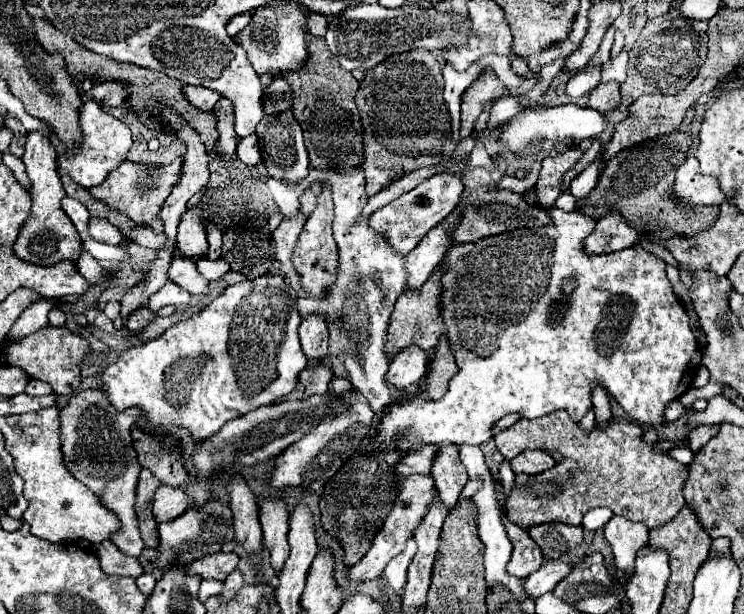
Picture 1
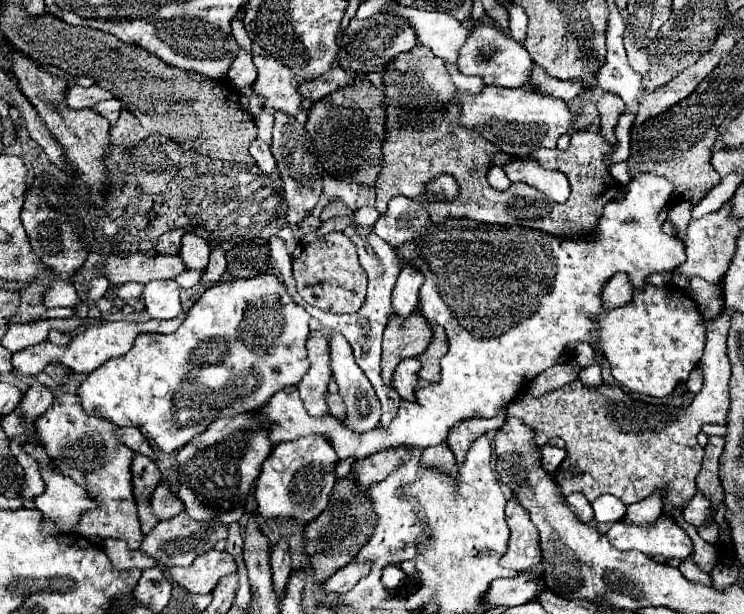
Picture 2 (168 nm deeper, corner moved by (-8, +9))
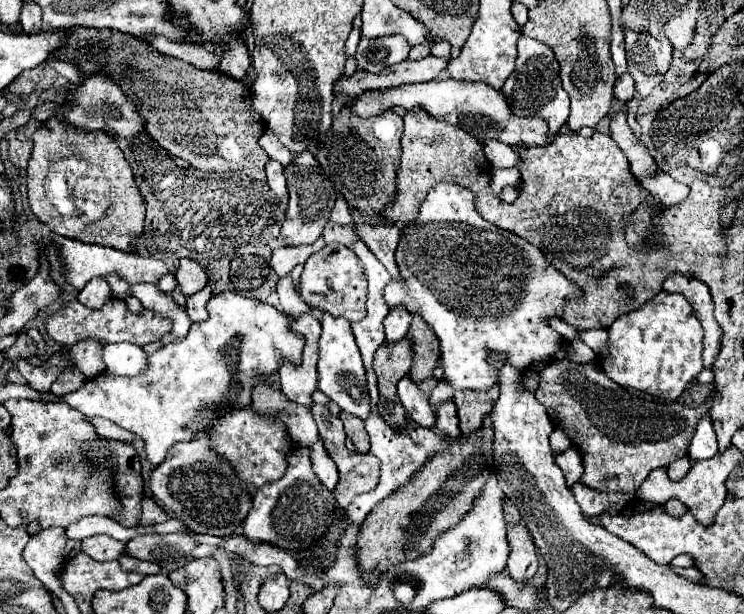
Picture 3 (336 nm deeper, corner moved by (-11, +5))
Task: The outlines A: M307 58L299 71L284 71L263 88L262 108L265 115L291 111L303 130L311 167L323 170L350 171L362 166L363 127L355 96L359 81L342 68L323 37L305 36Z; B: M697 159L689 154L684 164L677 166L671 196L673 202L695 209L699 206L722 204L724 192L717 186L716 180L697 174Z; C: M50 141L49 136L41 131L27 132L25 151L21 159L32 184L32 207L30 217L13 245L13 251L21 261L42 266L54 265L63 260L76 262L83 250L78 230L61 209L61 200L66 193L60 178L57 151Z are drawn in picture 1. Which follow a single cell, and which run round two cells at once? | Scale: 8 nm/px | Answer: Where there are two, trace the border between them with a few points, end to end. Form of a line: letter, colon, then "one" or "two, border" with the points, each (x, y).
A: two, border (279, 77), (286, 81), (291, 92), (291, 110)
B: one
C: one

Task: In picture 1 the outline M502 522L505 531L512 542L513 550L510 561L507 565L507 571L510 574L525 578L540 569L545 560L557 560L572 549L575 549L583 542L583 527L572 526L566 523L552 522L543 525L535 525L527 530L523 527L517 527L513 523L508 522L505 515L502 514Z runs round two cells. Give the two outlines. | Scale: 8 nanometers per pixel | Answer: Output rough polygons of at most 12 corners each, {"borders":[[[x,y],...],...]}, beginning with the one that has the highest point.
{"borders":[[[502,522],[513,546],[507,571],[525,578],[545,561],[528,530]],[[552,522],[528,528],[545,560],[583,542],[583,527]]]}

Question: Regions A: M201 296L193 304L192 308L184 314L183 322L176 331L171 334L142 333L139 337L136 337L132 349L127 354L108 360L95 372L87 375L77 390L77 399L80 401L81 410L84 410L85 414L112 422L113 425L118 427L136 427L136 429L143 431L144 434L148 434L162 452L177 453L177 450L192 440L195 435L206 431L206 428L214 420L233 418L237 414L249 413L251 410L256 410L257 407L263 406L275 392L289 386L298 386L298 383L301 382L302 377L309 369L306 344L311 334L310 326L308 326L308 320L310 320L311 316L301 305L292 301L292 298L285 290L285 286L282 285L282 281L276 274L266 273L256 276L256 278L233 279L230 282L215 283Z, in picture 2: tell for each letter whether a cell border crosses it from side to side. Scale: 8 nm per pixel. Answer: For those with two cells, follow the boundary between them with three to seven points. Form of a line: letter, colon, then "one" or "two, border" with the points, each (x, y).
A: one

